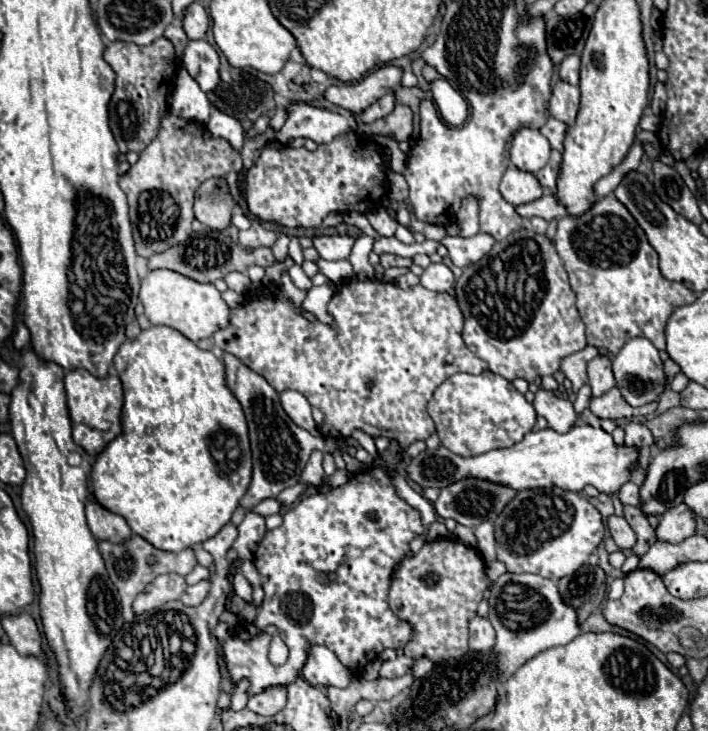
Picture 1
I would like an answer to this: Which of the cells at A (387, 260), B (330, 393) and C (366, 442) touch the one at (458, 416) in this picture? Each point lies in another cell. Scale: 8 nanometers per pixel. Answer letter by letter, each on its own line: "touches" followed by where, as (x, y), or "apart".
A: apart
B: touches (440, 384)
C: apart

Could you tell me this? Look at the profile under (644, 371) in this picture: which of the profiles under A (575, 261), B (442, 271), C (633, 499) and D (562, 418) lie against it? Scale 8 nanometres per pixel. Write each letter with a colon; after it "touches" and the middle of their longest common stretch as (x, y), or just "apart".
A: touches (638, 336)
B: apart
C: apart
D: apart

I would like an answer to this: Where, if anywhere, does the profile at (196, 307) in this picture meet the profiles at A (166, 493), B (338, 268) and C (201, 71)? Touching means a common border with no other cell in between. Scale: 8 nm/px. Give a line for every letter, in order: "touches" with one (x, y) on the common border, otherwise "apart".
A: touches (178, 332)
B: apart
C: apart

